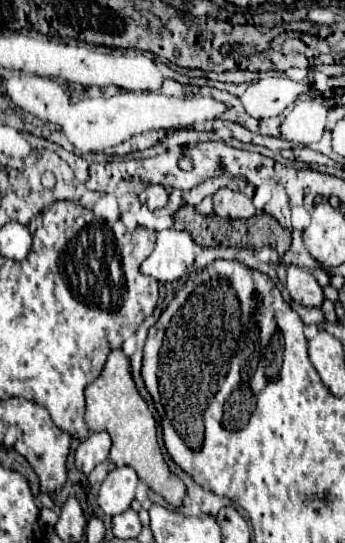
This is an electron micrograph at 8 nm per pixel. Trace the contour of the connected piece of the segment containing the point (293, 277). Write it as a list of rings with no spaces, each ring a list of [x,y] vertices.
[[[287,266],[285,288],[289,290],[293,302],[305,308],[321,308],[325,300],[323,288],[317,284],[315,276],[309,270],[303,270],[299,266]]]

